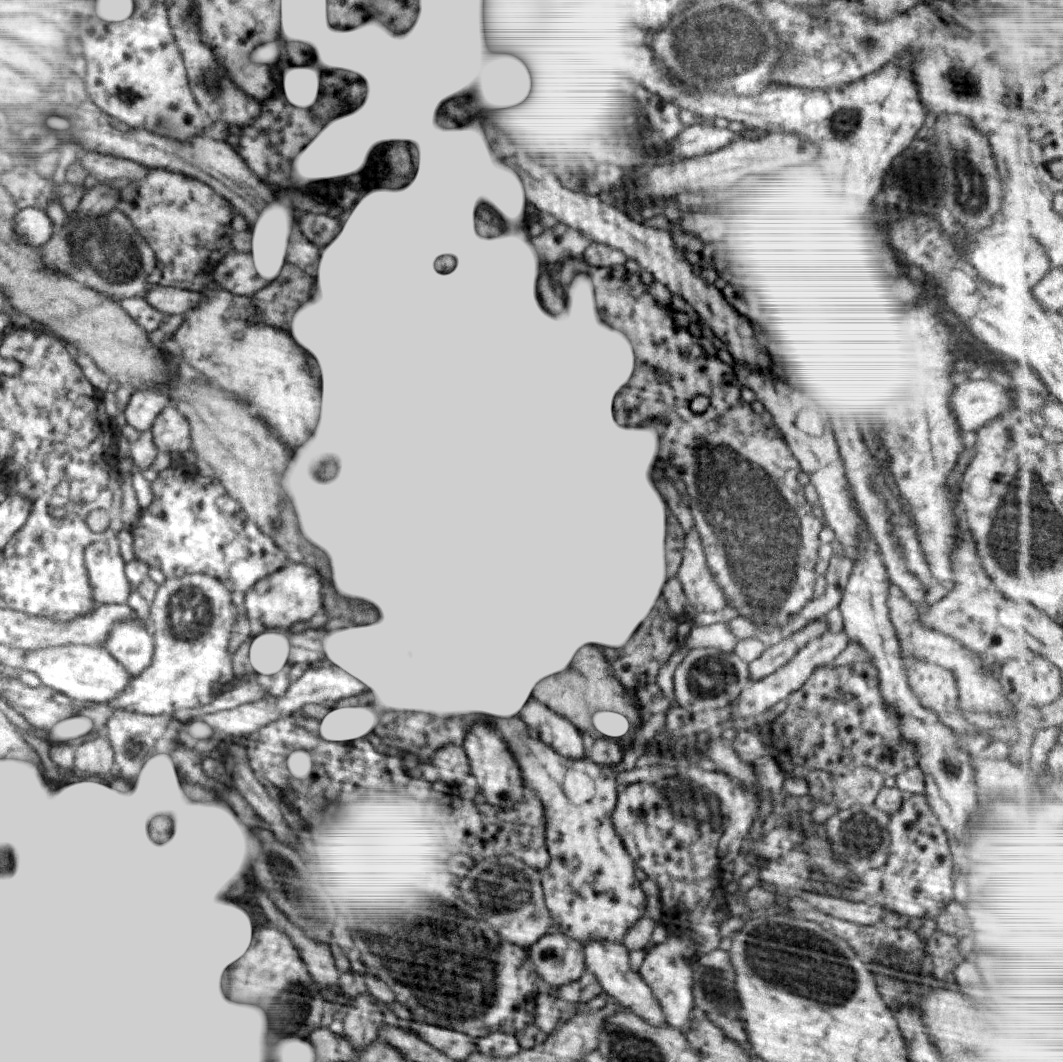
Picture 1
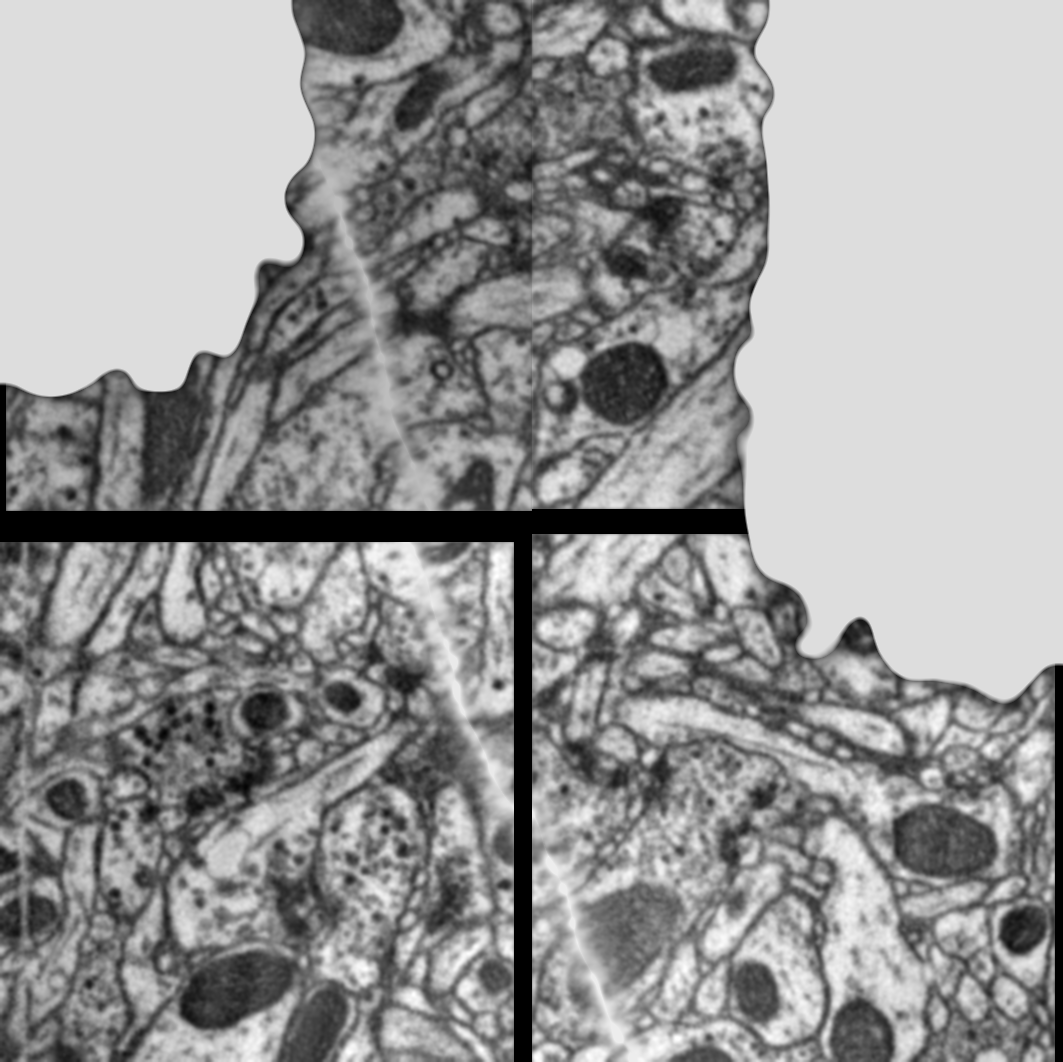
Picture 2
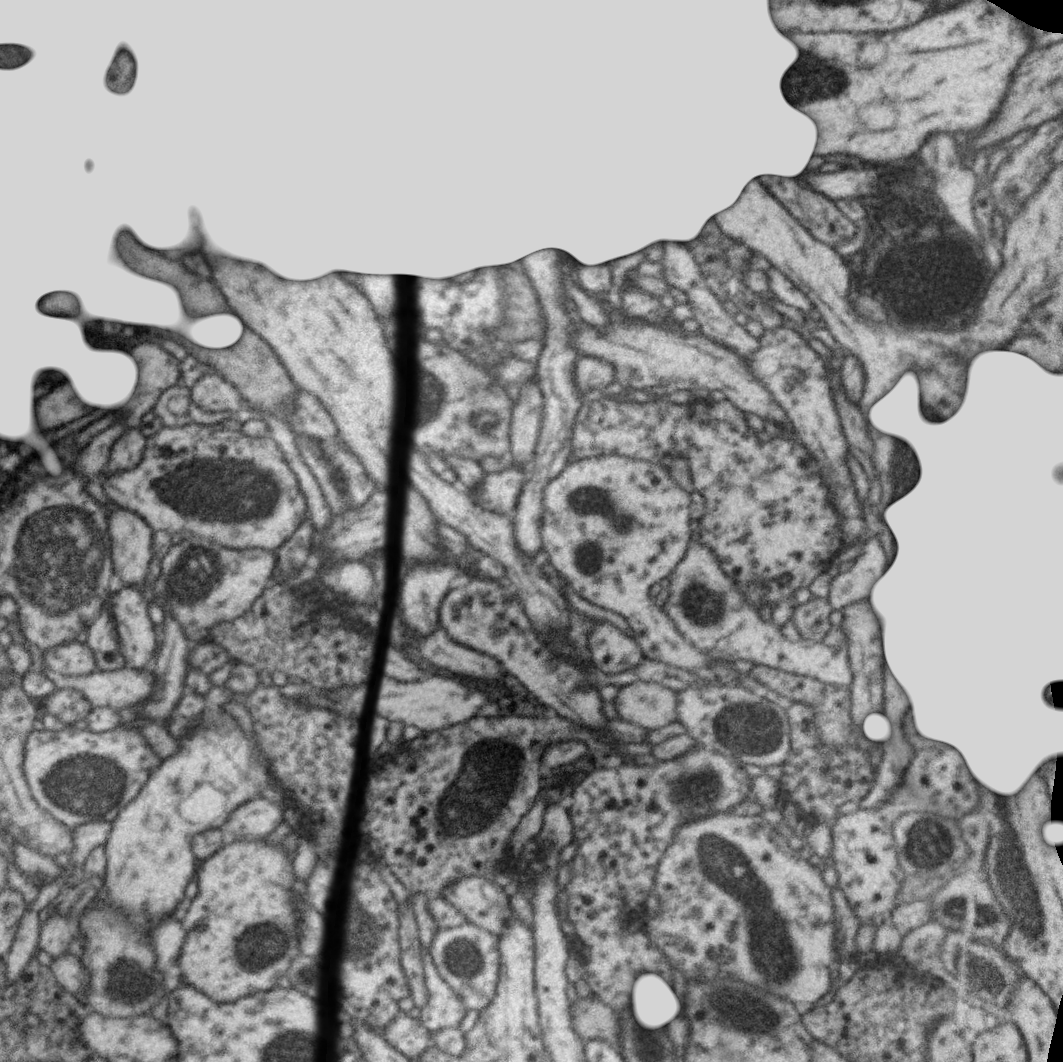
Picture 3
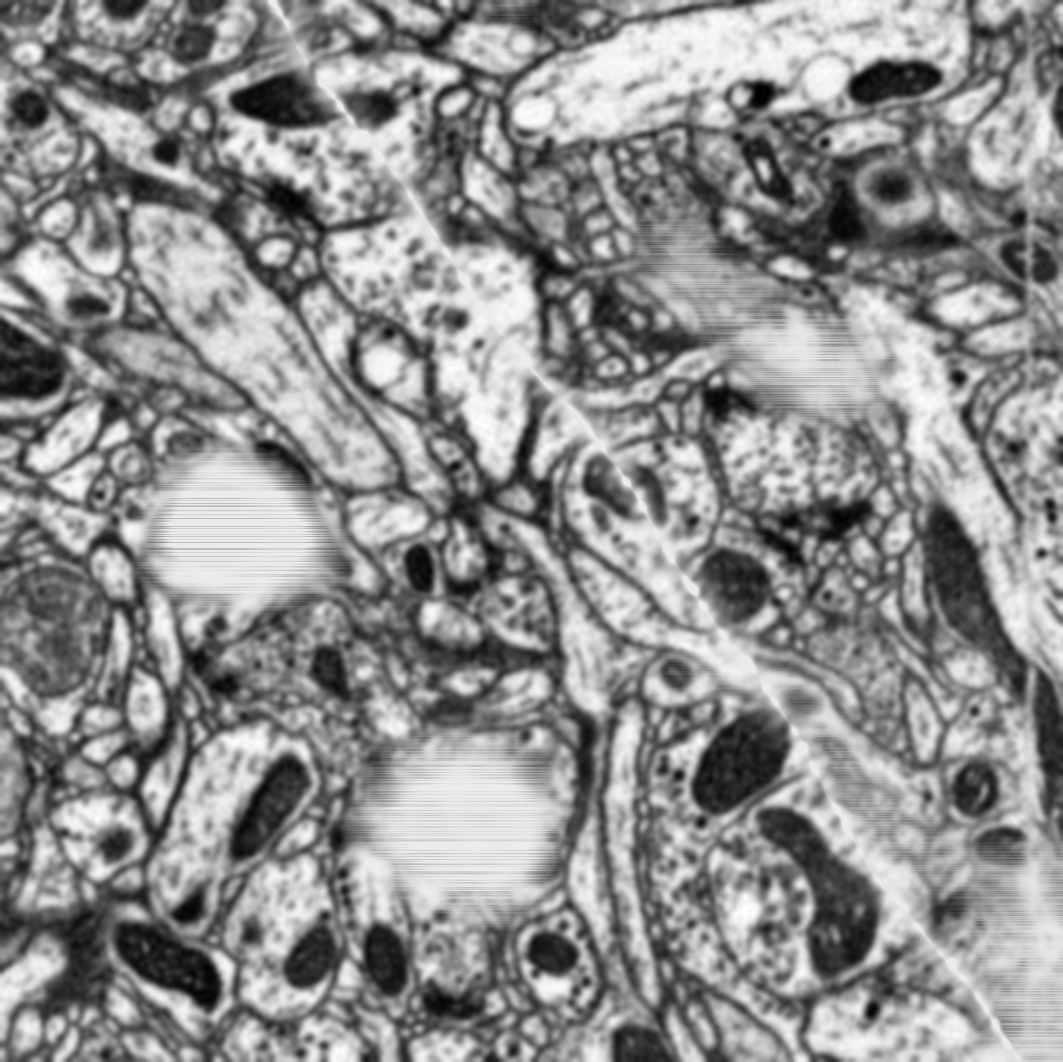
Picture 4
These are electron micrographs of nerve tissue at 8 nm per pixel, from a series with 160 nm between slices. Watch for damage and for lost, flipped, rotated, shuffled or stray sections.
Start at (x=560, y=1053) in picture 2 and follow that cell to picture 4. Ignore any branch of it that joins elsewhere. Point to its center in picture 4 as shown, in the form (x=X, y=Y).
(x=507, y=1048)

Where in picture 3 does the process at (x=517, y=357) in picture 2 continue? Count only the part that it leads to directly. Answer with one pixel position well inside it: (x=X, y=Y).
(x=592, y=374)

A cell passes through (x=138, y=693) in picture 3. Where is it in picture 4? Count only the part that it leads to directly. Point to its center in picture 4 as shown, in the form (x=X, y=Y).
(x=98, y=750)

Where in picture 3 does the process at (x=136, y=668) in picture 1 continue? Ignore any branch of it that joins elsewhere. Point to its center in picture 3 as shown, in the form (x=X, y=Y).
(x=133, y=544)

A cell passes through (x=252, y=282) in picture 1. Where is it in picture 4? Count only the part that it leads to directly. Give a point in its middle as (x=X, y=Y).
(x=279, y=252)

